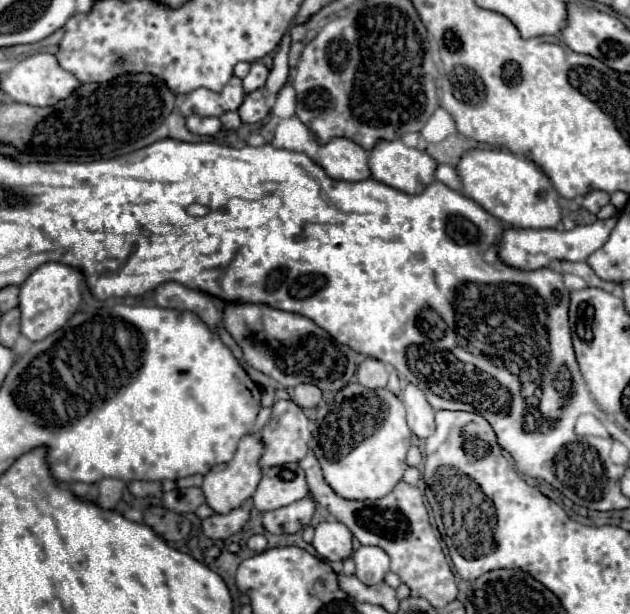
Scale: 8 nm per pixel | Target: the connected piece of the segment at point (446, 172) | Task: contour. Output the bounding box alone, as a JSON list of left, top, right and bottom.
[434,164,460,190]

